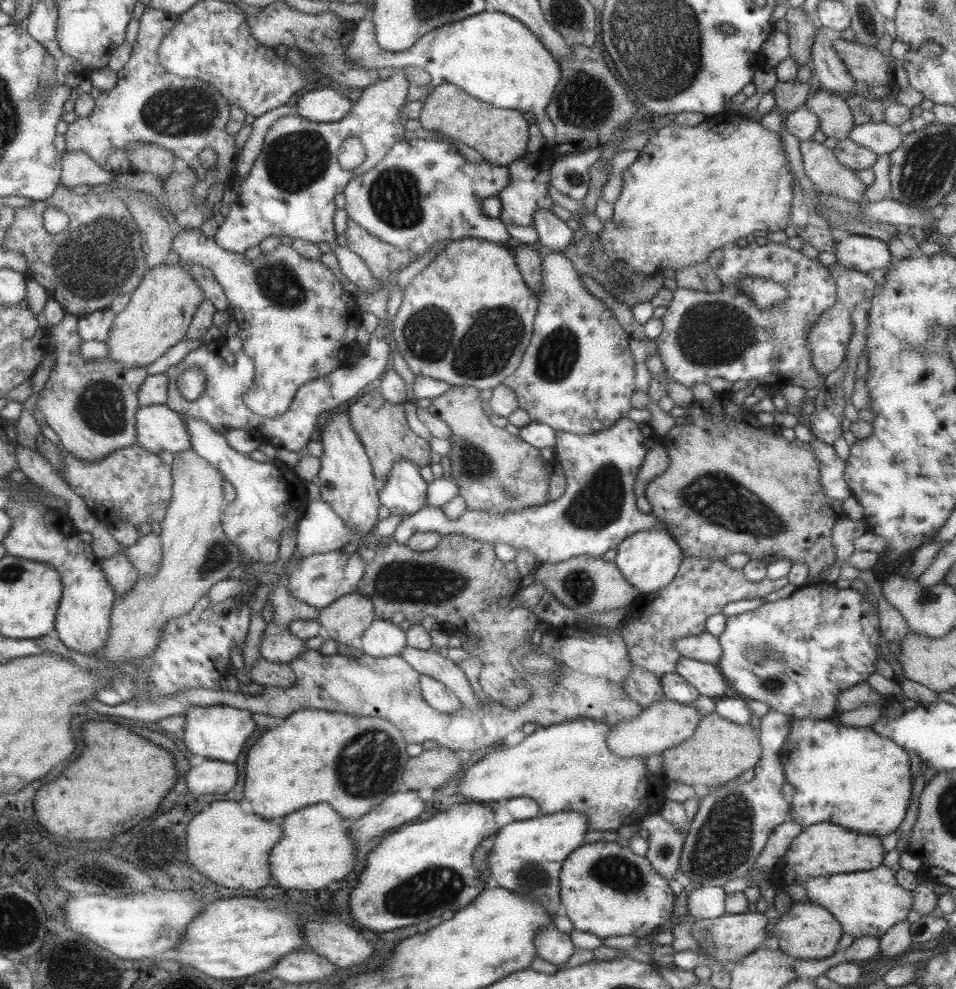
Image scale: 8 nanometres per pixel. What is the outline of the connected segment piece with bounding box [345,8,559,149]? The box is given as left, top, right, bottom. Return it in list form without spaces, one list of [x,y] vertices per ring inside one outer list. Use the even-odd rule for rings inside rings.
[[[483,10],[429,30],[408,49],[388,55],[375,40],[375,27],[369,18],[355,22],[345,58],[359,68],[403,69],[413,66],[423,69],[429,76],[429,89],[439,84],[454,84],[467,94],[494,108],[532,112],[539,132],[552,148],[555,127],[545,112],[551,92],[559,80],[557,59],[539,42],[539,39],[516,18],[497,11]]]

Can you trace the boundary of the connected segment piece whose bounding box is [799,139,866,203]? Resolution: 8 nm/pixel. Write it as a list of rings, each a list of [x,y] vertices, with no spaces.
[[[810,139],[799,143],[805,175],[815,190],[849,202],[858,203],[864,198],[865,184],[855,176],[855,171],[836,159],[831,149]]]

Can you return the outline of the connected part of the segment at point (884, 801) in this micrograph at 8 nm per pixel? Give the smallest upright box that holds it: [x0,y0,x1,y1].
[778,719,911,836]

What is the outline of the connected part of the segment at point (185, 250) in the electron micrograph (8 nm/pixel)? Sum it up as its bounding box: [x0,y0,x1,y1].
[171,229,360,418]

